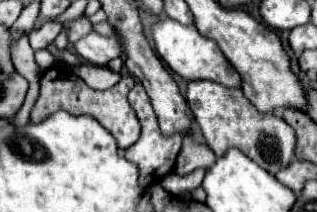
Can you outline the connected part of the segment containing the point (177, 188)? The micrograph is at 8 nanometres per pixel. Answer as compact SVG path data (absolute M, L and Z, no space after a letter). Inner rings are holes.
M197 168L197 170L193 170L193 172L187 174L187 176L179 176L179 174L171 172L171 174L167 174L167 178L161 180L161 186L163 186L169 194L173 194L173 196L181 196L181 194L185 194L185 192L193 192L195 188L199 188L201 182L203 182L205 172L207 172L205 168Z

